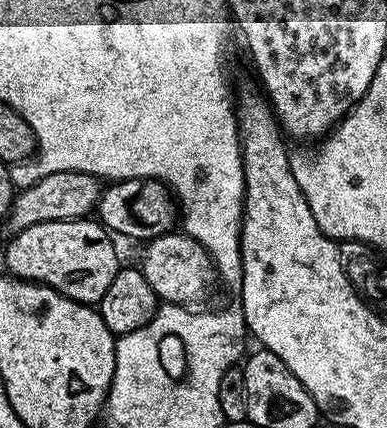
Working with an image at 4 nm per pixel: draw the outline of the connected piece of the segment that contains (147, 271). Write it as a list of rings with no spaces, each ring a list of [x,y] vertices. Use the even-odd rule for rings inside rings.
[[[181,230],[166,232],[155,240],[147,240],[143,248],[146,249],[142,252],[140,267],[144,278],[148,278],[148,286],[152,286],[159,301],[183,306],[197,305],[194,303],[204,299],[206,291],[213,286],[214,280],[216,281],[214,260],[208,250],[204,250],[204,246],[196,242],[196,238]]]

